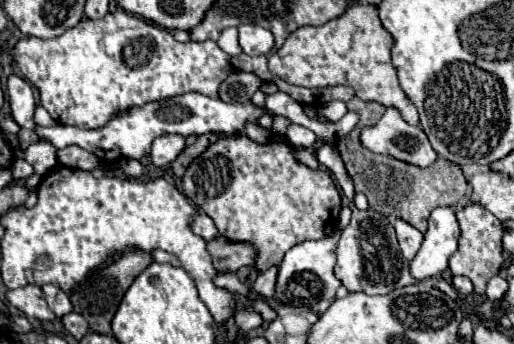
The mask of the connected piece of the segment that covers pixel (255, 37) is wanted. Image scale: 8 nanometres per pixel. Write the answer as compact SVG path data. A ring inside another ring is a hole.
M240 25L238 31L240 31L238 35L240 47L250 57L264 55L274 47L274 35L260 25Z

